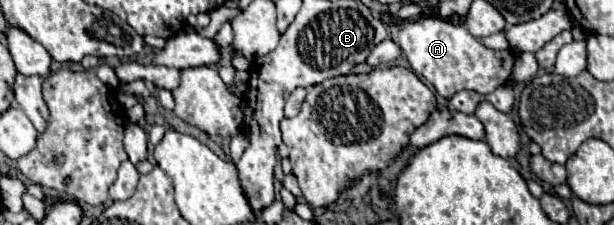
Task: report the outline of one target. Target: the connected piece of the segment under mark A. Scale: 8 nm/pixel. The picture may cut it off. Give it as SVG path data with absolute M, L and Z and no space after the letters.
M421 17L411 23L405 21L401 25L397 43L405 53L411 69L417 75L425 77L445 99L451 99L455 93L465 89L487 95L509 81L515 65L513 51L489 49L481 45L481 41L475 39L467 29L453 25L441 17Z

